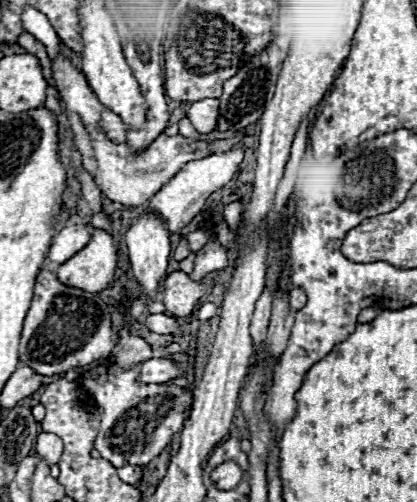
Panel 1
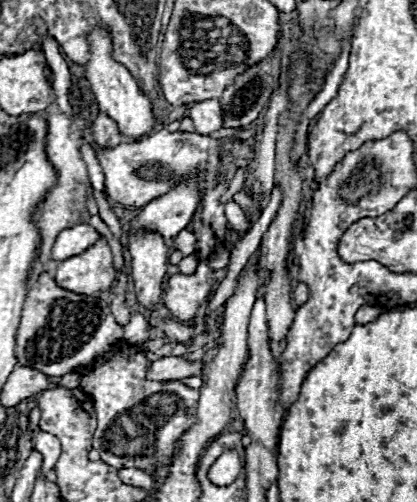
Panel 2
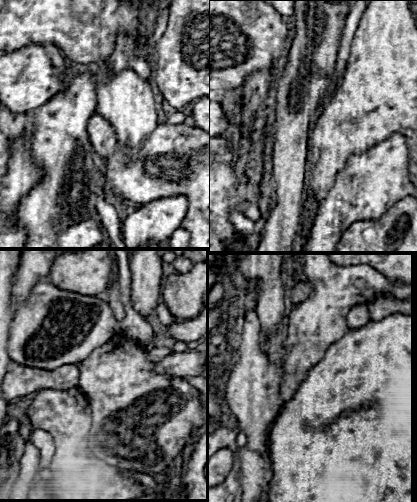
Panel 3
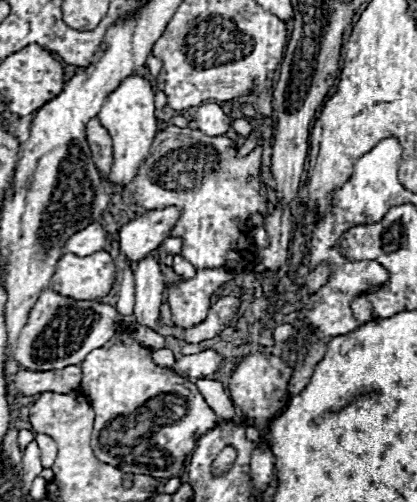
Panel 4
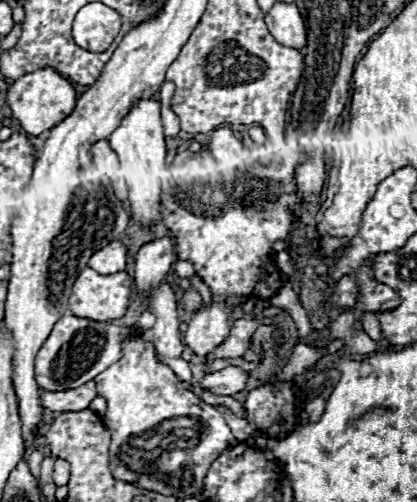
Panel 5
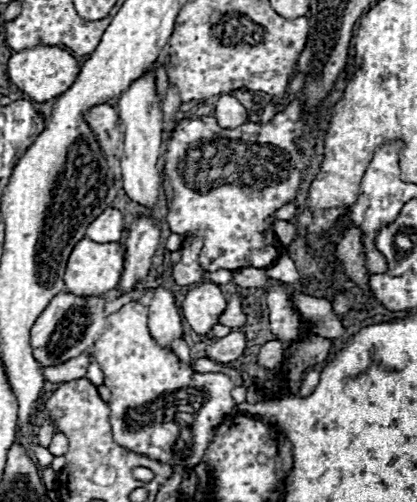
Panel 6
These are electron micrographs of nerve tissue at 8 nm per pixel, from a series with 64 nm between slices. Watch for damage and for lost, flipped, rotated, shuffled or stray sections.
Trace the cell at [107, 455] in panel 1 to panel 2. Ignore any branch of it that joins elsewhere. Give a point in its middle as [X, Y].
[139, 421]

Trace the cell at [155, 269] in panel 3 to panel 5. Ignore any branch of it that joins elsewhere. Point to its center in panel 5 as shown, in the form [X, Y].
[167, 343]

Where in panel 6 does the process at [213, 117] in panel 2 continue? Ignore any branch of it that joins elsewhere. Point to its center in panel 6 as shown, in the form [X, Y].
[229, 112]

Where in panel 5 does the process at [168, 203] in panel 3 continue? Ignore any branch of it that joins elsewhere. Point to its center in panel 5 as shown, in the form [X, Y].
[154, 260]

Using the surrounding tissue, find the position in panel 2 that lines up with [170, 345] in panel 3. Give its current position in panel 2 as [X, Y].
[173, 348]

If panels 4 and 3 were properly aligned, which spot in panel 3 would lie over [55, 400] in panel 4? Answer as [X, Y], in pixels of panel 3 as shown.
[52, 397]

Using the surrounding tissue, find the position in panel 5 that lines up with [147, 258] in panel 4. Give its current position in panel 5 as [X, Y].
[166, 278]

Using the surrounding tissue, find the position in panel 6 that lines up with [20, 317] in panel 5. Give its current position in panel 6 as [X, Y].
[16, 290]

